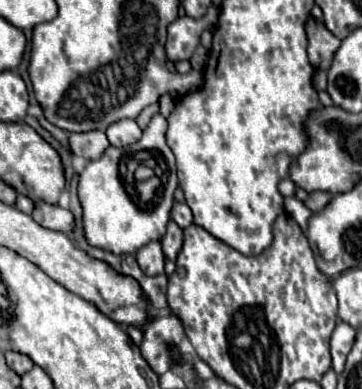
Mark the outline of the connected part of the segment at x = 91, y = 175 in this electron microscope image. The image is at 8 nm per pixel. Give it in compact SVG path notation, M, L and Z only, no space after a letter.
M153 115L151 123L143 129L143 137L133 143L129 149L139 151L139 149L147 149L147 151L157 151L164 158L168 170L169 181L164 185L162 197L153 209L145 211L141 207L137 207L131 197L125 193L125 187L119 181L119 159L123 149L119 147L107 147L107 151L103 153L101 159L97 161L89 161L85 171L79 177L79 201L83 207L83 223L85 223L85 237L91 245L111 251L115 255L121 253L135 253L139 247L147 245L149 241L161 239L165 235L167 229L167 221L169 221L169 213L173 207L173 193L178 187L178 177L176 161L173 152L166 142L167 119L163 115Z

